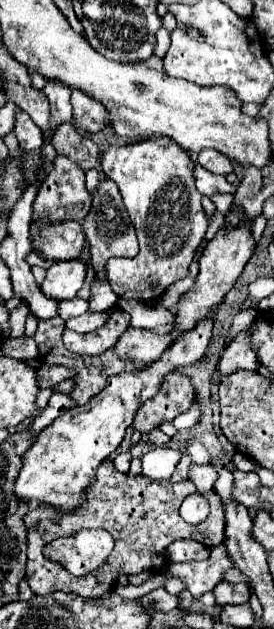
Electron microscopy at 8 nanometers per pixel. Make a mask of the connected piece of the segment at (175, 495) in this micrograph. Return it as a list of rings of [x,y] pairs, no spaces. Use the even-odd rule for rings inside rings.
[[[104,459],[96,483],[88,489],[88,501],[76,513],[68,517],[56,517],[52,509],[32,509],[26,517],[26,531],[28,531],[28,563],[26,563],[26,577],[30,581],[30,589],[36,595],[46,595],[54,591],[72,591],[80,593],[82,597],[108,597],[116,587],[118,575],[134,575],[144,569],[160,571],[166,565],[166,545],[176,539],[196,539],[206,547],[220,545],[224,541],[224,509],[220,505],[220,497],[216,493],[206,493],[204,497],[210,503],[210,515],[200,525],[190,525],[180,517],[180,503],[190,493],[196,493],[196,485],[186,479],[180,483],[170,481],[154,481],[146,475],[130,475],[116,471],[112,459]],[[80,529],[106,529],[114,537],[114,551],[108,555],[106,563],[90,573],[76,577],[60,563],[50,561],[44,555],[46,545],[52,539],[70,537]]]

